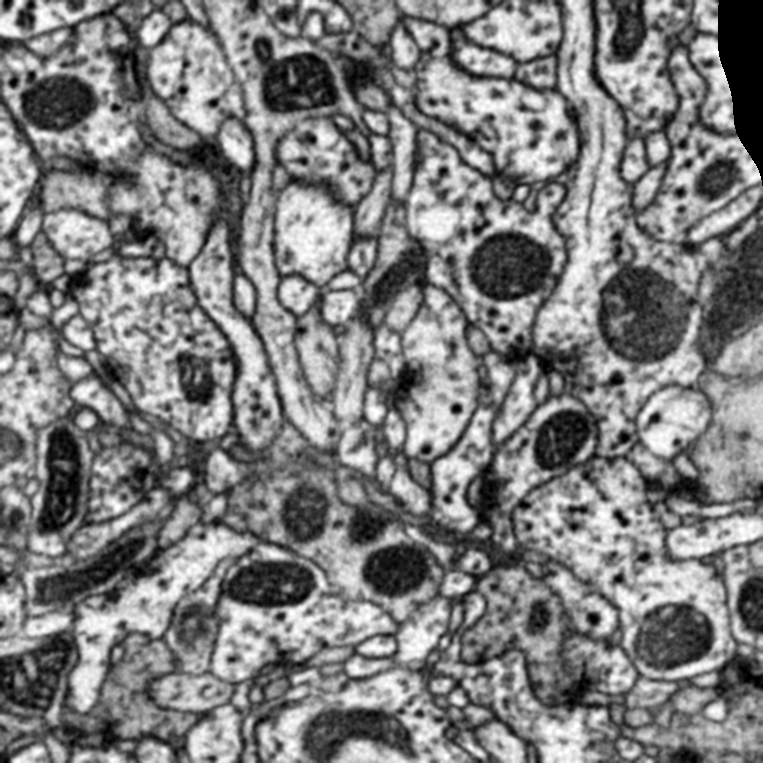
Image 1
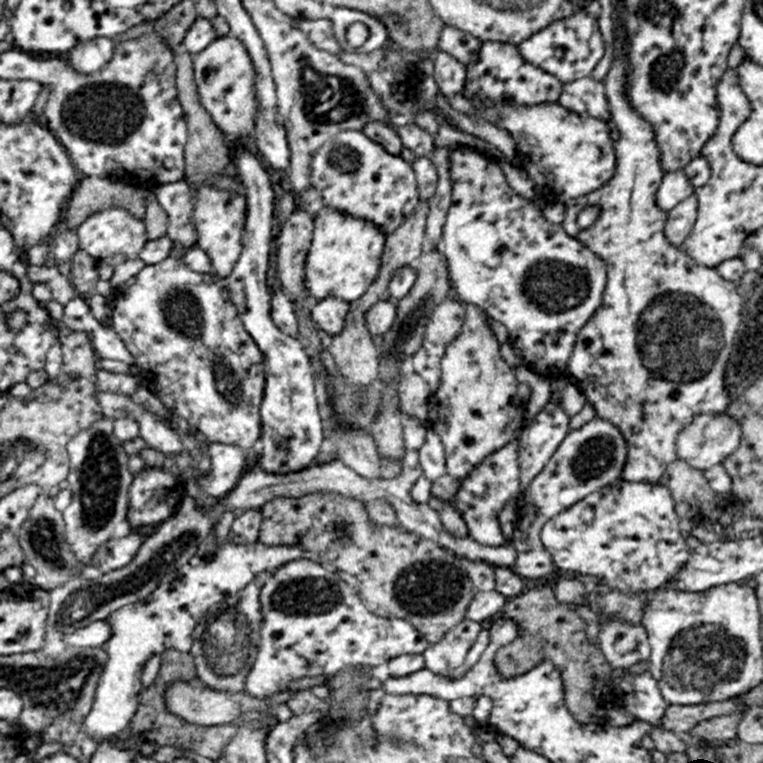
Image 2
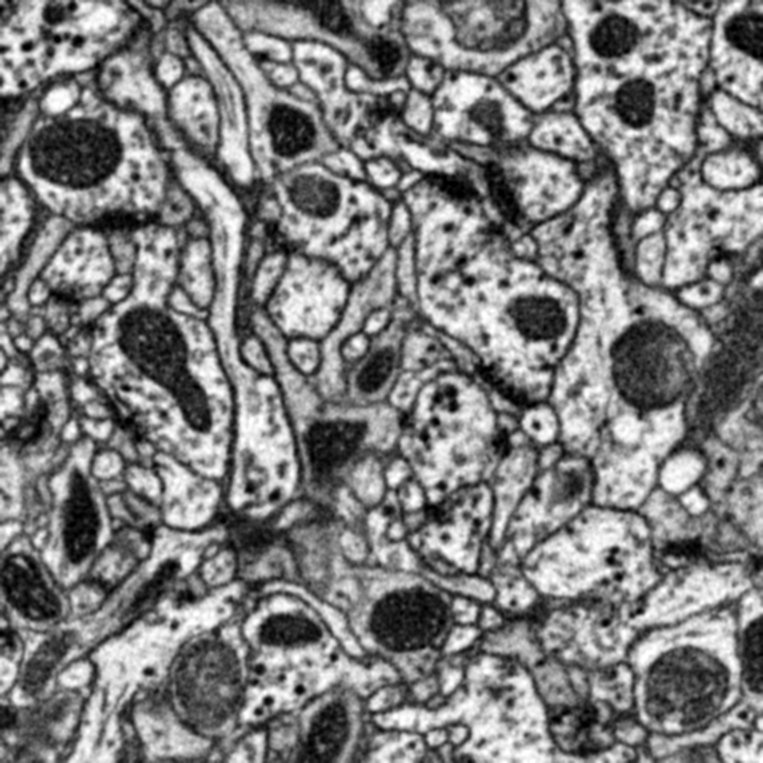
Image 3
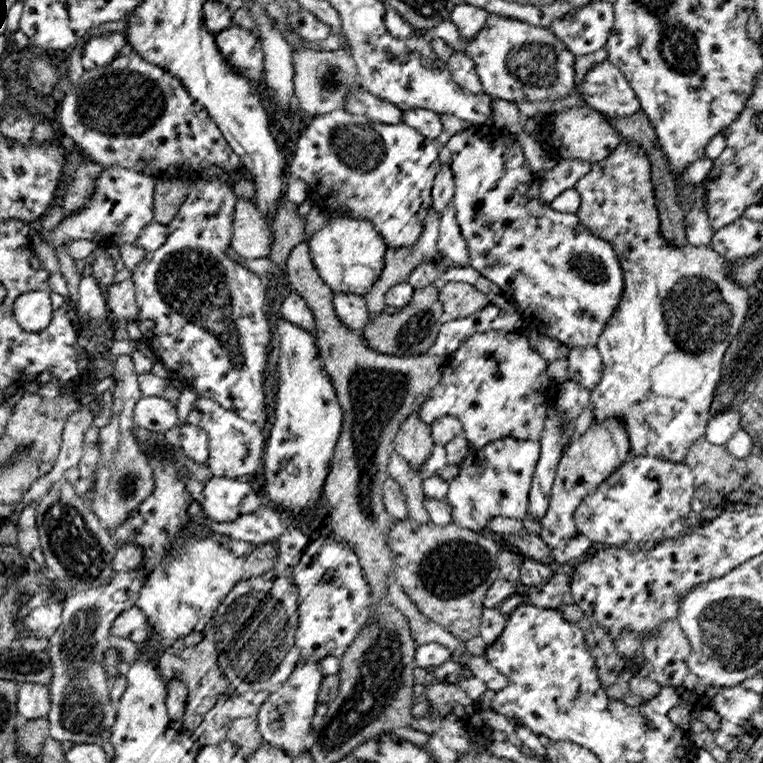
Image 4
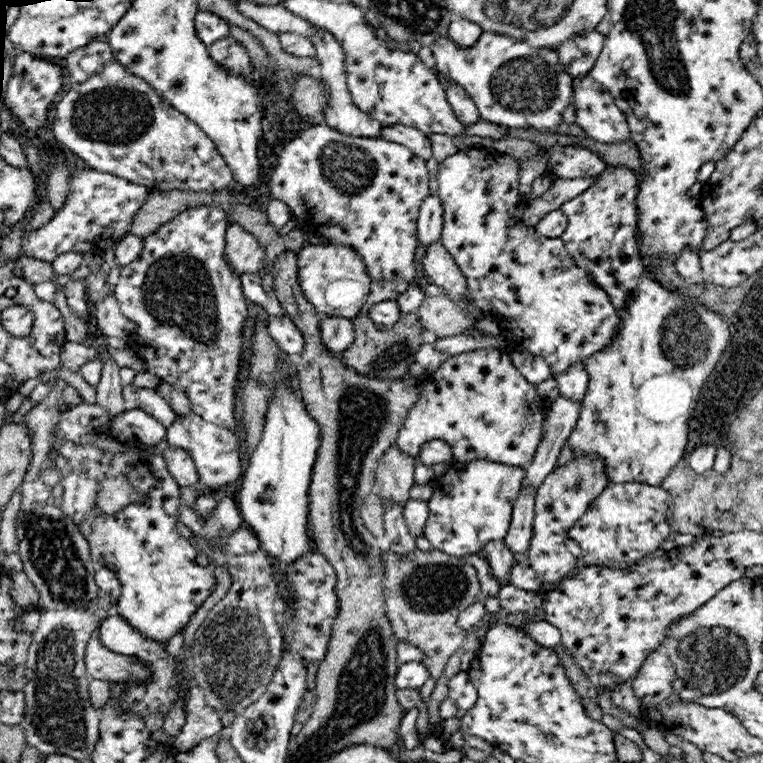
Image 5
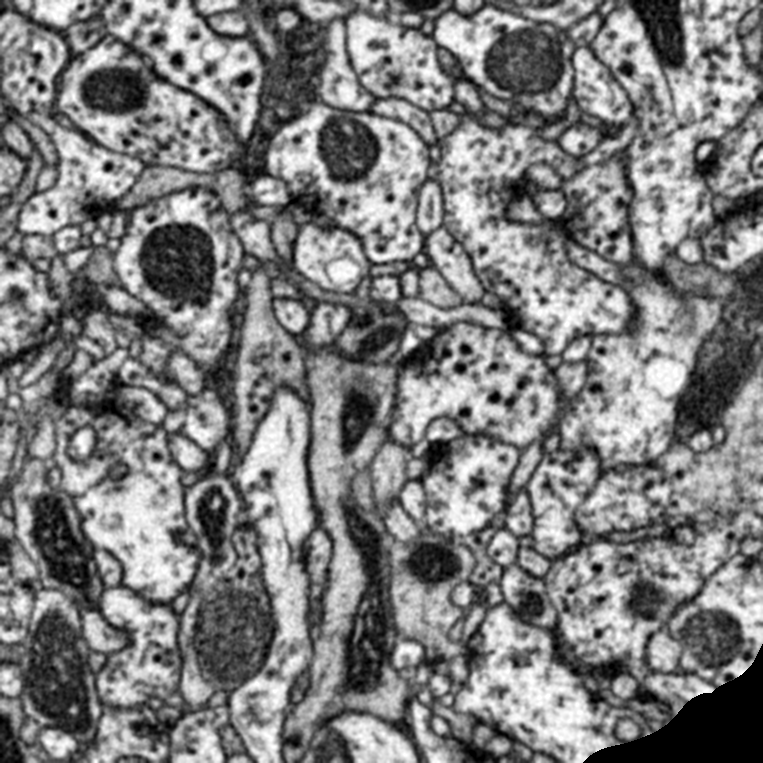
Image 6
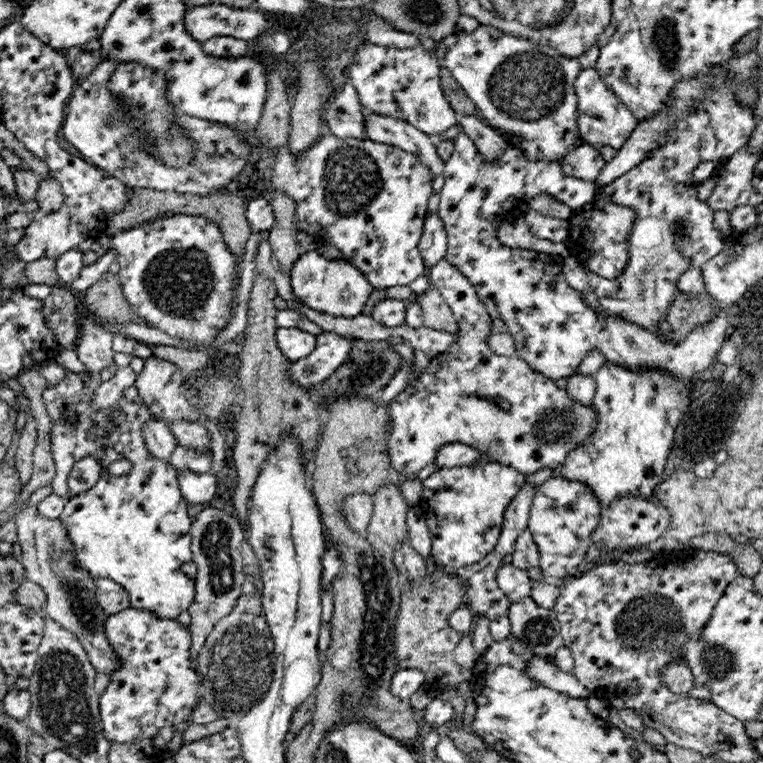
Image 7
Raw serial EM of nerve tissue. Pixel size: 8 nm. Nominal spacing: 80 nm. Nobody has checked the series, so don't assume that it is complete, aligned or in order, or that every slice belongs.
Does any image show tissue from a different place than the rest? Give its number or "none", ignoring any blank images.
none

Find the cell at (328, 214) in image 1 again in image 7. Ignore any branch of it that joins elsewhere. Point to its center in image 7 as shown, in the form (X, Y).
(335, 287)

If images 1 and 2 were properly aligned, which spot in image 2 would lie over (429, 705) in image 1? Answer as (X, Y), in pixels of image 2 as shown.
(457, 722)

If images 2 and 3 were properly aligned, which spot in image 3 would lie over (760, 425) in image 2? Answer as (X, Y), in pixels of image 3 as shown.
(735, 450)

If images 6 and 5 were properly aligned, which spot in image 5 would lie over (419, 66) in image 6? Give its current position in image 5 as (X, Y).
(420, 90)

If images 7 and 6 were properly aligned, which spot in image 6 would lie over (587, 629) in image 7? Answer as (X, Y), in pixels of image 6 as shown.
(584, 606)

